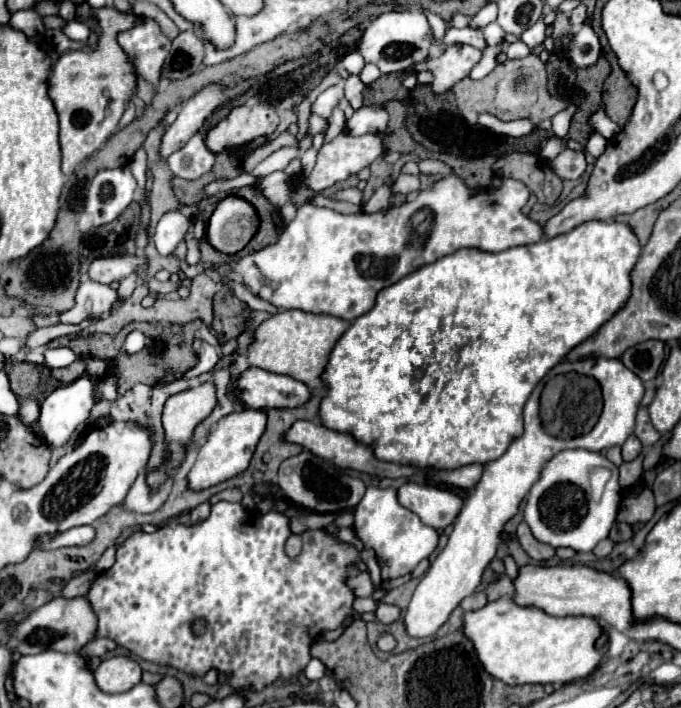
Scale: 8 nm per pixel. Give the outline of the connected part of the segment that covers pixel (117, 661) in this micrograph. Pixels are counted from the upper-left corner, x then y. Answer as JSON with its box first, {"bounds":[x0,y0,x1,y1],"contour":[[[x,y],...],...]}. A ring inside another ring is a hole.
{"bounds":[93,656,141,692],"contour":[[[111,656],[97,666],[93,676],[103,692],[127,692],[141,682],[141,666],[127,656]]]}

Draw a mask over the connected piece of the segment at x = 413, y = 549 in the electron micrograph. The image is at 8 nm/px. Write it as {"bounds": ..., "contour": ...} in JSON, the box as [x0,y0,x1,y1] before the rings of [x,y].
{"bounds":[353,486,439,582],"contour":[[[369,486],[361,504],[357,504],[353,518],[355,536],[363,542],[365,548],[375,550],[383,582],[409,574],[423,558],[429,558],[439,544],[437,530],[421,524],[419,516],[413,516],[413,512],[409,512],[407,508],[401,508],[401,504],[397,504],[397,492],[393,488]]]}

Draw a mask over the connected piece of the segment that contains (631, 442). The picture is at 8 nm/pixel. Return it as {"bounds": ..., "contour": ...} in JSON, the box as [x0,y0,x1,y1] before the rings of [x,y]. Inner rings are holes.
{"bounds":[621,436,641,462],"contour":[[[629,436],[625,440],[625,444],[621,446],[621,450],[623,450],[623,460],[631,462],[631,460],[635,460],[641,454],[641,442],[635,436]]]}

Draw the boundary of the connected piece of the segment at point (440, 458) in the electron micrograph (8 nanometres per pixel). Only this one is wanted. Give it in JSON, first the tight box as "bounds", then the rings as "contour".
{"bounds":[319,220,641,470],"contour":[[[589,220],[573,228],[571,232],[559,234],[551,240],[539,240],[531,246],[517,246],[503,252],[481,252],[481,250],[457,250],[433,264],[427,264],[397,284],[379,292],[373,310],[359,316],[349,330],[341,336],[337,346],[329,356],[329,364],[323,372],[323,380],[327,384],[327,396],[321,402],[319,416],[323,424],[337,432],[347,432],[355,436],[355,440],[373,448],[379,460],[395,462],[395,464],[411,464],[423,470],[453,470],[467,464],[487,464],[497,460],[507,446],[521,436],[523,432],[523,406],[539,384],[539,380],[567,356],[577,344],[593,336],[599,326],[603,326],[615,312],[619,312],[629,296],[631,296],[631,270],[639,260],[641,244],[629,224],[623,222],[603,222]]]}

